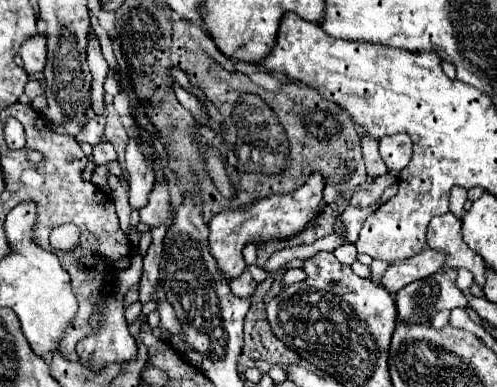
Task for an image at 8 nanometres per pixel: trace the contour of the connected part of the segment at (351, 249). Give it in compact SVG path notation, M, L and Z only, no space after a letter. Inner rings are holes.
M349 242L343 244L343 246L339 246L333 254L335 254L337 260L343 262L343 264L353 264L353 262L357 260L357 248L355 248L355 244L349 244Z

